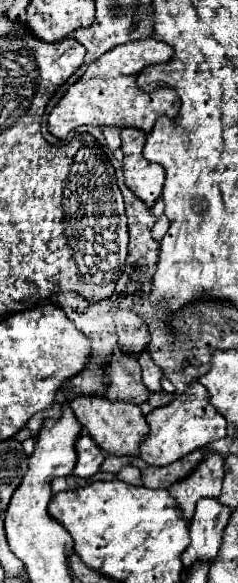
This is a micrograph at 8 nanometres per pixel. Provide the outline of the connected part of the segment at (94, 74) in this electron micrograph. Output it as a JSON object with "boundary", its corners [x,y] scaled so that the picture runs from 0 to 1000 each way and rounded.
{"boundary":[[[651,65],[525,72],[466,82],[416,103],[382,106],[357,127],[282,151],[265,168],[206,196],[206,226],[239,237],[282,237],[340,213],[382,216],[559,216],[601,226],[634,226],[651,206],[676,196],[735,199],[752,189],[752,165],[718,151],[651,151],[643,158],[601,158],[567,148],[567,127],[626,110],[668,110],[718,103],[727,86]]]}

